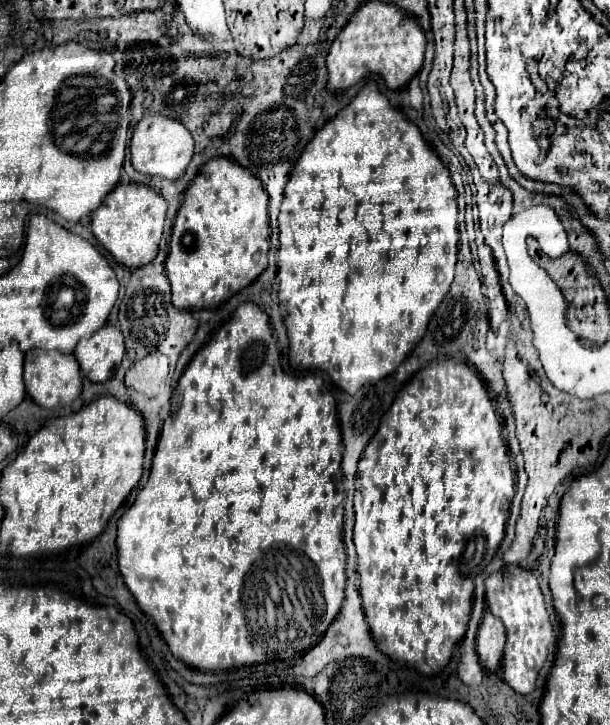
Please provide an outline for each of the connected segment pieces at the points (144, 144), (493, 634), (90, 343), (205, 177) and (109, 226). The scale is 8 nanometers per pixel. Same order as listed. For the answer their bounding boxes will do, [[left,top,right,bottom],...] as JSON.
[[130,114,194,180],[478,610,506,672],[74,324,124,382],[166,160,270,308],[92,184,166,268]]

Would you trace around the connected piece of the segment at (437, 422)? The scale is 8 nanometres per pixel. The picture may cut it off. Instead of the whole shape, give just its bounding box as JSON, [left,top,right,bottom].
[354,360,514,676]

